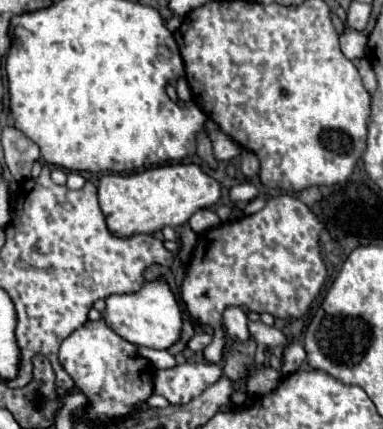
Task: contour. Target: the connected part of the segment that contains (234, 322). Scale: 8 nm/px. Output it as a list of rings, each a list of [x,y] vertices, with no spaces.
[[[231,305],[223,311],[223,323],[227,329],[227,335],[235,341],[247,341],[249,339],[249,329],[247,329],[247,315],[241,307]]]

